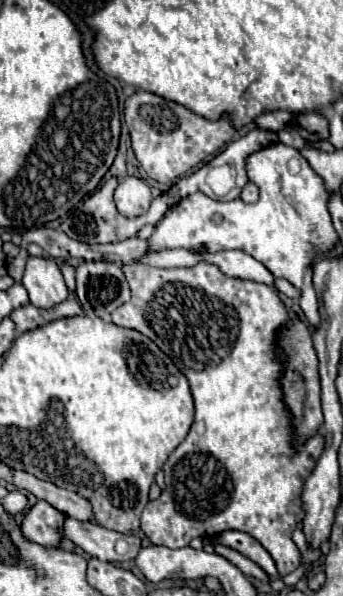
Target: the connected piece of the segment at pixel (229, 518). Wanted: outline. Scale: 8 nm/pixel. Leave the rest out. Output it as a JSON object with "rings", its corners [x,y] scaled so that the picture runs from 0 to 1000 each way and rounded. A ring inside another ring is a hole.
{"rings":[[[394,438],[394,441],[359,445],[359,458],[370,461],[370,471],[382,478],[382,505],[364,508],[359,515],[347,515],[341,522],[329,522],[329,529],[324,529],[329,542],[347,545],[347,549],[394,552],[394,555],[429,562],[434,569],[446,569],[510,606],[510,612],[539,626],[539,633],[551,636],[551,646],[557,646],[563,669],[569,669],[569,706],[563,706],[563,716],[557,716],[551,730],[539,733],[539,740],[493,763],[493,770],[475,780],[487,820],[464,834],[464,844],[458,844],[464,864],[446,864],[446,841],[440,841],[423,851],[417,864],[411,864],[411,888],[423,891],[423,898],[452,914],[481,914],[481,918],[499,918],[499,921],[545,918],[563,901],[603,901],[609,904],[609,901],[621,901],[633,894],[650,894],[662,888],[697,888],[697,891],[714,891],[714,894],[738,898],[790,928],[790,935],[802,938],[802,948],[808,948],[819,965],[837,965],[837,961],[860,958],[883,945],[878,924],[872,924],[872,918],[848,904],[866,878],[878,878],[878,871],[883,871],[883,854],[878,854],[878,834],[872,831],[878,831],[883,807],[901,800],[901,794],[913,790],[924,770],[942,760],[948,733],[936,727],[924,727],[924,730],[901,733],[878,750],[854,747],[854,706],[848,706],[843,683],[825,673],[825,646],[819,646],[819,636],[825,636],[825,626],[831,626],[831,612],[819,609],[819,602],[808,596],[813,559],[819,559],[819,552],[843,549],[848,535],[843,535],[843,525],[837,525],[831,512],[819,508],[808,488],[796,482],[784,482],[784,478],[767,478],[767,475],[743,475],[743,471],[720,471],[720,468],[685,468],[685,465],[656,465],[627,445],[609,445],[609,441],[580,441],[580,445],[557,448],[557,451],[464,451],[464,448],[440,448],[440,445],[417,445],[405,438]]]}

